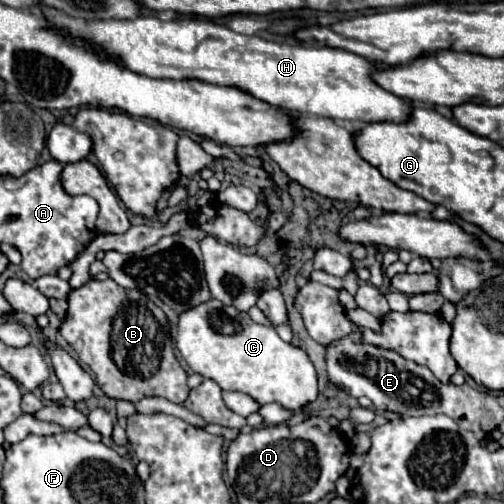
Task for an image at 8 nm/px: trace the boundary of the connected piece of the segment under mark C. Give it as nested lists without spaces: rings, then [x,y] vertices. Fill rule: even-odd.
[[[209,300],[179,316],[177,350],[193,372],[213,378],[223,390],[243,392],[257,404],[277,402],[285,410],[299,410],[317,400],[317,372],[305,350],[283,342],[273,328],[255,324],[247,314],[239,314],[241,330],[231,336],[217,330],[217,320],[225,320],[225,306],[217,300]]]

